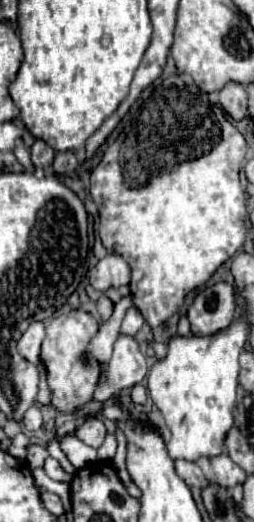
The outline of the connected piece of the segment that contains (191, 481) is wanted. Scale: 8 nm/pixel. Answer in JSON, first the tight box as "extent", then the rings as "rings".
{"extent":[177,460,209,488],"rings":[[[179,460],[179,462],[177,462],[177,474],[179,474],[189,486],[195,486],[195,488],[205,488],[205,486],[209,486],[209,480],[203,476],[201,468],[199,468],[195,462]]]}

